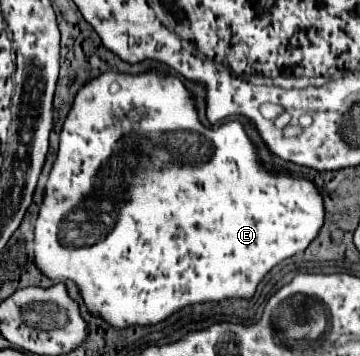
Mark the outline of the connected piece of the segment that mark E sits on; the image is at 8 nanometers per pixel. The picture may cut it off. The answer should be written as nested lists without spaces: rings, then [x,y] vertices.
[[[157,71],[141,75],[123,75],[123,73],[103,73],[97,79],[81,87],[75,97],[75,103],[63,123],[59,153],[53,163],[45,197],[39,209],[35,223],[35,263],[37,267],[55,281],[71,279],[77,283],[87,309],[107,321],[111,327],[129,327],[129,325],[155,325],[167,319],[173,311],[203,301],[223,301],[227,297],[245,297],[249,299],[255,293],[259,281],[283,259],[303,253],[307,245],[317,237],[323,225],[323,199],[317,193],[317,187],[307,179],[295,179],[291,175],[271,175],[257,161],[257,149],[249,141],[243,125],[239,121],[227,121],[223,125],[205,127],[197,119],[195,103],[191,93],[183,83],[173,75],[159,75]]]

